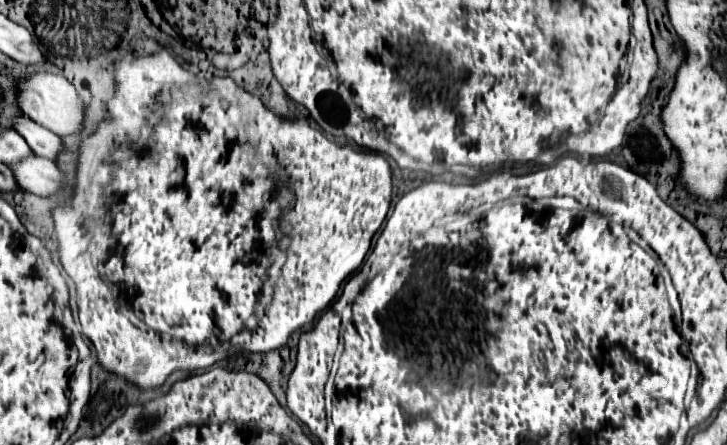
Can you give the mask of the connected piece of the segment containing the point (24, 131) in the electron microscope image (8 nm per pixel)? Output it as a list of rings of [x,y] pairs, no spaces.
[[[14,115],[12,117],[12,127],[16,133],[20,133],[28,147],[42,157],[48,159],[56,159],[58,151],[60,151],[60,137],[56,133],[52,133],[50,129],[34,123],[32,119],[24,117],[24,115]]]

